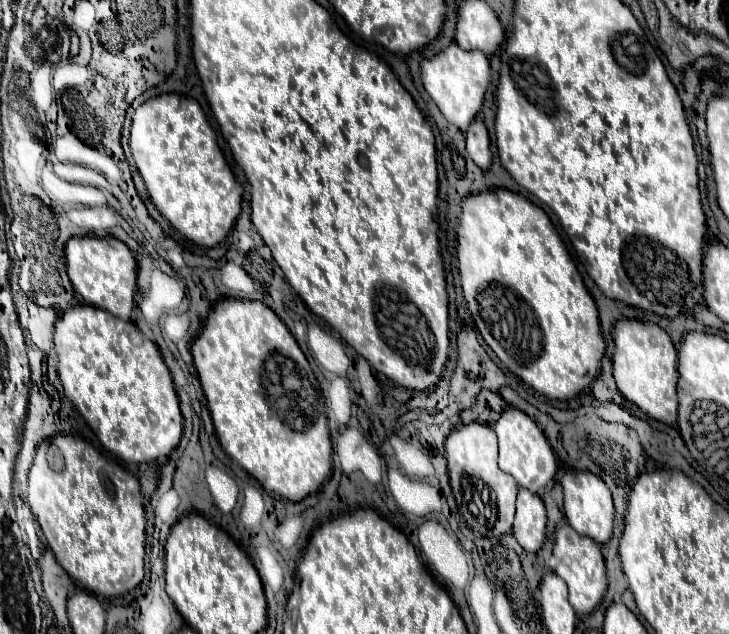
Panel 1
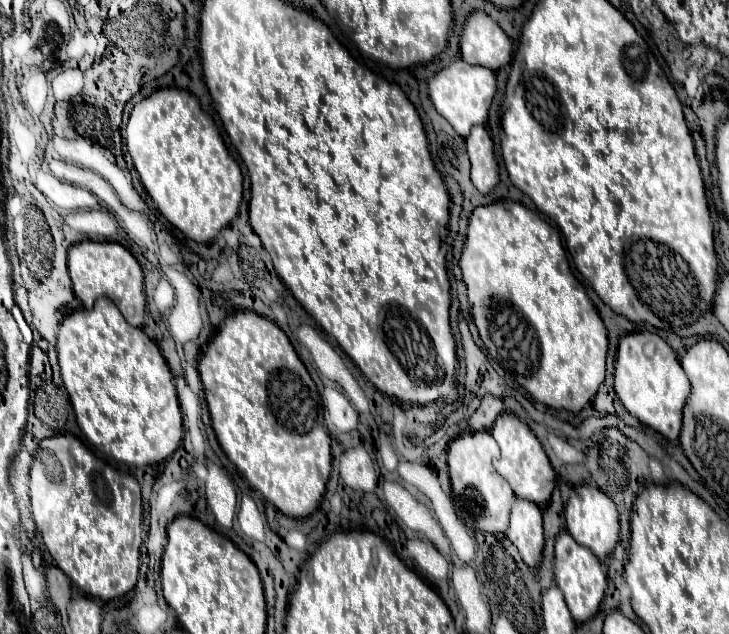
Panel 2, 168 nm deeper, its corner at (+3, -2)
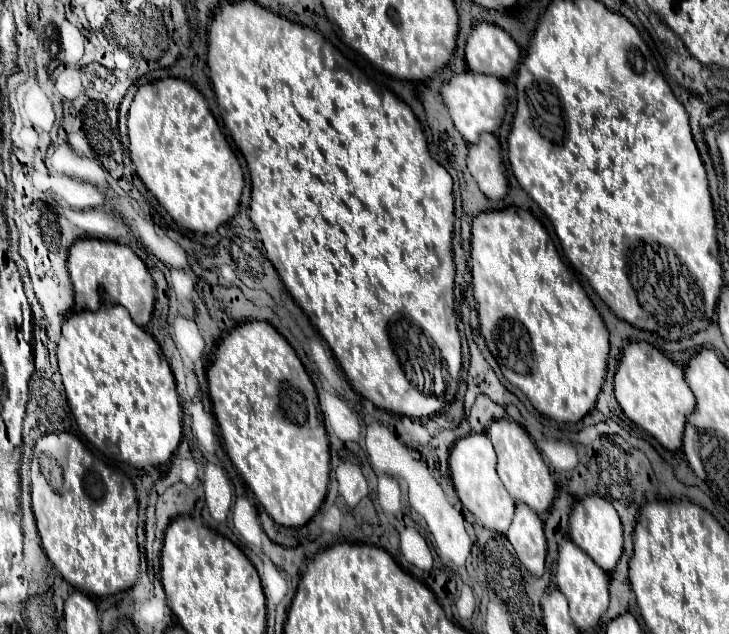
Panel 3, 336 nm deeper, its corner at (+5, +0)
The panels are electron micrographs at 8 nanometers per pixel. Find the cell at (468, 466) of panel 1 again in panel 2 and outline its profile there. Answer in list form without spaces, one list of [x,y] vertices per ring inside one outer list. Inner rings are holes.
[[[464,432],[454,438],[446,450],[450,480],[452,480],[452,498],[456,510],[462,516],[464,524],[470,530],[480,530],[488,534],[504,534],[508,528],[508,514],[514,502],[514,490],[510,484],[494,470],[492,460],[498,456],[498,444],[490,432]]]

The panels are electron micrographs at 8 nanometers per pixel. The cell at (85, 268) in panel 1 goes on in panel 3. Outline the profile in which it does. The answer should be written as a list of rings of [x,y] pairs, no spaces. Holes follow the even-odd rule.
[[[82,238],[76,240],[70,248],[68,270],[74,292],[84,296],[88,310],[98,310],[100,306],[106,304],[120,304],[130,312],[132,320],[138,326],[148,324],[156,302],[156,282],[150,276],[146,264],[134,254],[134,250],[110,240]],[[98,288],[104,288],[104,294],[96,294]]]

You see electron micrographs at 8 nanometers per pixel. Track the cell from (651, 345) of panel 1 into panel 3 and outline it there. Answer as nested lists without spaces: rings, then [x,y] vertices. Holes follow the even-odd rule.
[[[630,342],[620,358],[614,378],[616,400],[622,412],[644,432],[658,440],[666,450],[676,452],[682,446],[686,418],[696,408],[696,398],[684,380],[684,370],[668,360],[648,342]]]

